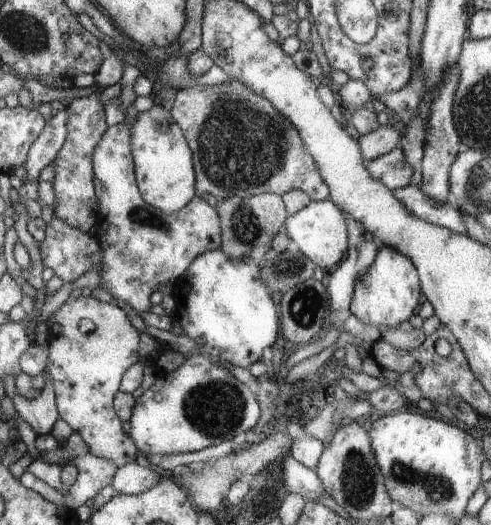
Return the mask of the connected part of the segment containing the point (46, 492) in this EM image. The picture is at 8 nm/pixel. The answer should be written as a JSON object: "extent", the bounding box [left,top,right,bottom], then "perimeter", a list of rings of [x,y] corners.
{"extent":[21,452,119,509],"perimeter":[[[90,452],[82,457],[76,457],[72,462],[80,470],[76,483],[68,489],[68,493],[60,493],[48,486],[42,480],[36,478],[32,473],[25,471],[21,476],[22,485],[48,498],[56,505],[68,507],[68,509],[78,509],[88,500],[94,499],[103,487],[110,485],[114,481],[114,475],[119,467],[114,461],[94,457]]]}

